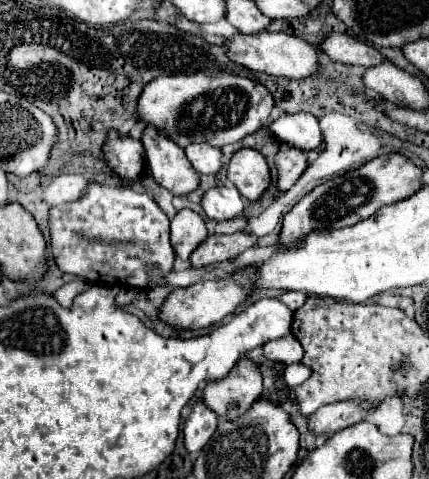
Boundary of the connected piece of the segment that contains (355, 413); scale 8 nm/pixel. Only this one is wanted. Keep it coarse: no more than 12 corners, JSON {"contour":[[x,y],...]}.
{"contour":[[328,404],[308,418],[312,434],[358,424],[362,404]]}

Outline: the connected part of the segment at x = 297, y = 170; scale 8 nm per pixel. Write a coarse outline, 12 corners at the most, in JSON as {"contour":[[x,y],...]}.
{"contour":[[298,148],[276,154],[278,188],[290,190],[308,162]]}

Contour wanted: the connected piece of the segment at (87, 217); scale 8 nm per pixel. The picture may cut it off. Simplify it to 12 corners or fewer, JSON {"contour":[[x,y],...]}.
{"contour":[[90,182],[50,210],[52,256],[88,282],[148,288],[174,264],[170,220]]}

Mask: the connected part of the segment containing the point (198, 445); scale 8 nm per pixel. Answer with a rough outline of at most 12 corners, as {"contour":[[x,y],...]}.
{"contour":[[204,402],[184,422],[184,446],[198,454],[216,432],[216,416]]}

